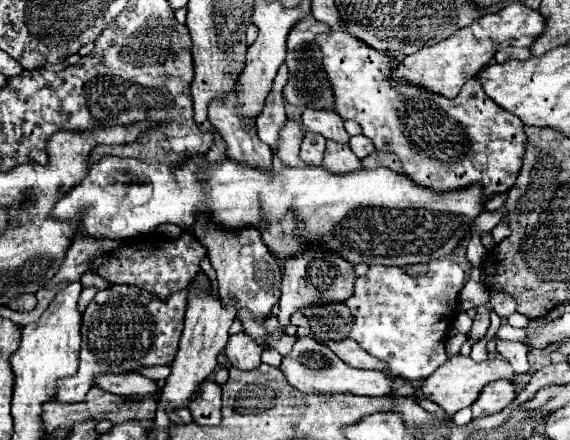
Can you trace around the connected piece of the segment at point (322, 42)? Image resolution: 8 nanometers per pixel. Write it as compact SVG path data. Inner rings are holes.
M347 32L321 34L317 36L317 42L323 52L325 72L335 90L335 112L343 120L355 120L363 128L363 134L373 140L377 150L397 154L403 164L403 170L415 184L435 192L447 192L461 190L463 186L473 186L475 182L479 182L479 186L483 186L489 198L493 194L505 194L515 186L527 146L523 122L507 110L501 110L491 98L487 98L475 78L471 78L461 88L461 92L449 100L439 94L431 94L427 90L403 82L395 82L391 78L391 72L397 66L397 58L387 52L371 50L367 44L359 42Z

